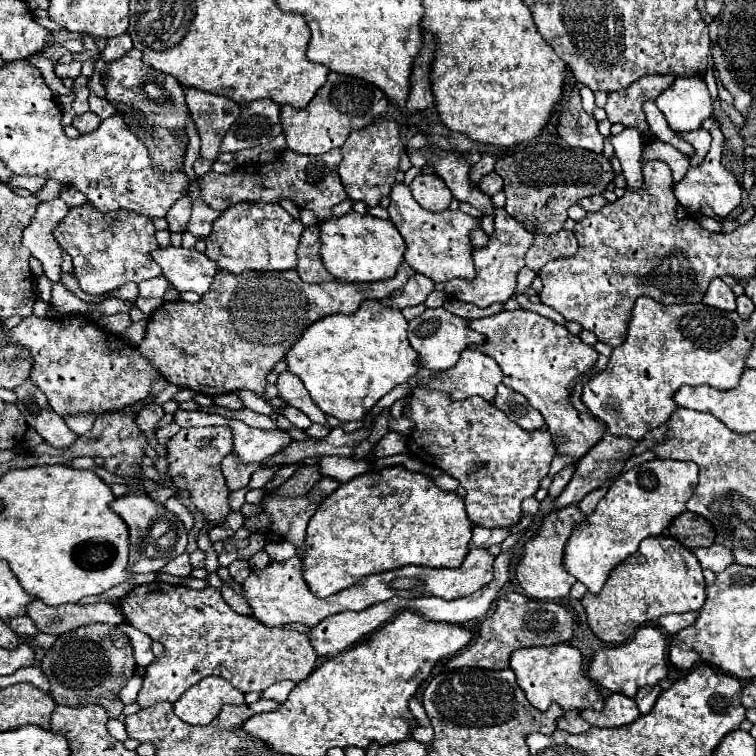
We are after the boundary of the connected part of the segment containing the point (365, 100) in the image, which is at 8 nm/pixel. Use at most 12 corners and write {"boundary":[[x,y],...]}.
{"boundary":[[329,72],[307,108],[281,108],[287,148],[325,154],[387,112],[361,78]]}

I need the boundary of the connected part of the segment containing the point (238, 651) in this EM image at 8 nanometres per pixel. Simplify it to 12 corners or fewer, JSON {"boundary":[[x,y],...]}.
{"boundary":[[165,582],[121,598],[165,646],[139,708],[205,676],[241,692],[305,680],[307,634],[235,614],[219,588]]}

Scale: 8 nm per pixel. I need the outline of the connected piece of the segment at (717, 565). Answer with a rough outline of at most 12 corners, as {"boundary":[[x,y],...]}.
{"boundary":[[713,544],[697,548],[703,568],[723,572],[733,564],[733,552]]}

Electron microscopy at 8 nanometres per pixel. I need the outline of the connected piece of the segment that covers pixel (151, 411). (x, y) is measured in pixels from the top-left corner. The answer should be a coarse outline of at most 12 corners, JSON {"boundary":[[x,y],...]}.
{"boundary":[[147,404],[135,418],[141,432],[157,428],[165,416],[157,404]]}

